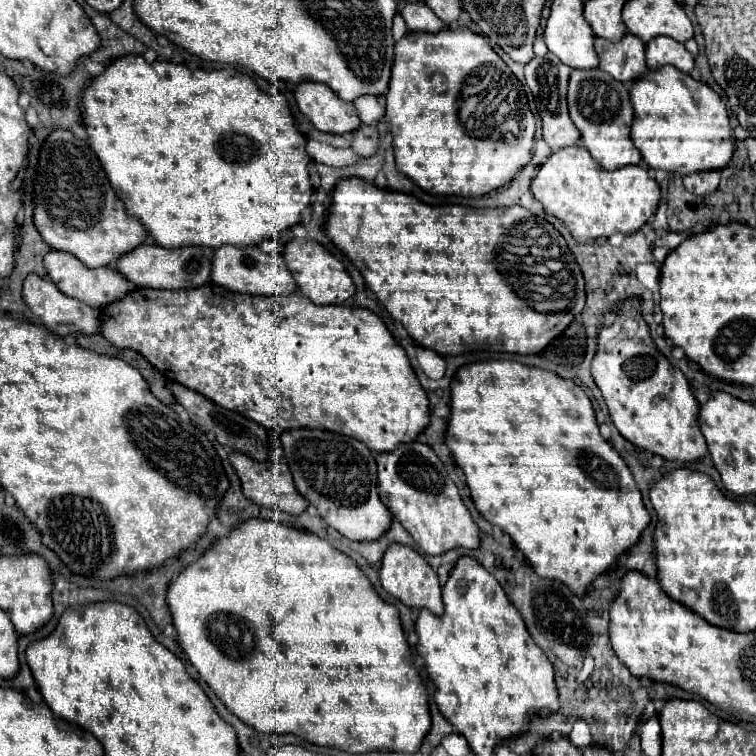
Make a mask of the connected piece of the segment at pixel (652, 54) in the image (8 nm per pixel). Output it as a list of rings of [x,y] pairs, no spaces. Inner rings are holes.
[[[657,36],[645,46],[647,54],[647,66],[649,70],[657,70],[665,64],[675,66],[681,72],[691,72],[693,68],[693,56],[685,50],[685,46],[677,40],[671,40],[667,36]]]

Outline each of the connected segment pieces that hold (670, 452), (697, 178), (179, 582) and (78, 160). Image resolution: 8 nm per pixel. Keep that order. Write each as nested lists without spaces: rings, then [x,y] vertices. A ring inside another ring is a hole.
[[[627,300],[611,326],[599,332],[599,350],[591,372],[609,406],[615,428],[631,444],[657,454],[665,460],[695,462],[707,454],[707,444],[699,432],[699,402],[695,400],[687,378],[665,356],[657,352],[649,336],[649,328],[639,314],[639,300]],[[623,318],[641,318],[635,336],[623,332]]]
[[[713,170],[713,172],[697,172],[697,174],[689,174],[683,178],[683,184],[689,192],[695,192],[697,196],[703,196],[703,194],[711,194],[717,190],[719,186],[719,176],[721,172],[719,170]]]
[[[247,520],[231,530],[229,536],[219,538],[197,562],[193,562],[185,572],[179,574],[175,582],[169,584],[167,604],[173,614],[173,626],[179,632],[179,646],[185,650],[191,664],[199,670],[201,680],[209,684],[209,688],[231,714],[253,726],[257,732],[295,734],[311,744],[339,748],[351,754],[363,754],[373,750],[391,750],[405,754],[419,752],[419,744],[423,744],[423,736],[427,736],[427,728],[431,728],[429,696],[419,670],[411,664],[413,656],[403,634],[399,610],[383,602],[363,570],[347,554],[335,550],[327,540],[311,532],[299,532],[297,528],[283,526],[271,520]]]
[[[55,130],[49,134],[39,156],[37,174],[35,226],[55,250],[77,256],[89,268],[99,268],[115,264],[147,238],[141,220],[127,214],[123,200],[111,188],[95,152],[73,132]]]

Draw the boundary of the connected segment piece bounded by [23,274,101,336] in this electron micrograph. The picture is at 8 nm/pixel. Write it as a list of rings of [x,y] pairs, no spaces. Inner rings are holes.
[[[29,274],[23,284],[23,298],[25,298],[25,304],[29,306],[29,310],[35,316],[39,316],[51,332],[55,332],[59,336],[75,334],[75,332],[81,332],[81,334],[99,334],[101,332],[101,312],[95,308],[89,308],[87,304],[83,304],[75,298],[65,296],[51,280],[45,280],[37,274]]]

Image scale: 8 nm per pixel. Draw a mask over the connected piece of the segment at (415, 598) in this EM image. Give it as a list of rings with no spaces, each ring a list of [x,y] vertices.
[[[393,544],[389,546],[389,550],[383,556],[381,562],[381,584],[383,588],[399,598],[405,606],[409,608],[427,608],[433,614],[443,614],[443,598],[441,598],[441,582],[437,578],[437,572],[425,562],[425,558],[421,554],[417,554],[413,548],[403,546],[403,544]]]

